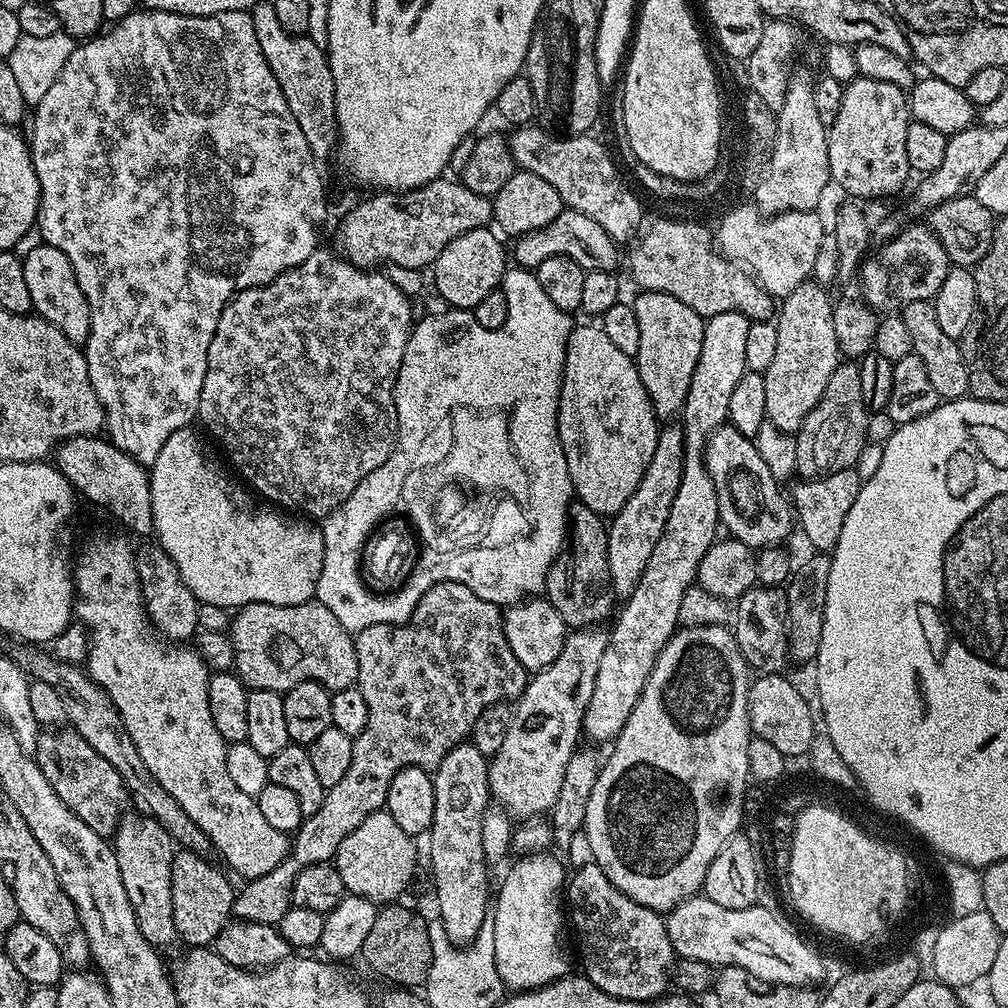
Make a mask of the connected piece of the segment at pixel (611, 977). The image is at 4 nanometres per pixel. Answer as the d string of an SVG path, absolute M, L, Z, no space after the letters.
M595 862L587 863L566 884L566 908L576 927L587 983L620 1000L663 997L674 965L665 917L622 894Z

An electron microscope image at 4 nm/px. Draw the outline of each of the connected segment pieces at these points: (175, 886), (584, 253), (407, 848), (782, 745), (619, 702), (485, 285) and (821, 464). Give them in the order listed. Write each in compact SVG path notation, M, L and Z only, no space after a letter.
M177 851L172 857L172 901L177 937L192 948L215 945L218 934L230 923L236 892L232 884L205 857Z
M565 208L558 214L558 218L554 218L554 222L550 222L550 226L542 226L542 230L527 232L526 235L519 237L515 244L515 263L524 269L534 270L539 264L546 262L546 258L555 256L574 258L578 266L590 272L594 270L610 272L617 267L615 265L617 241L613 240L610 234L606 234L606 230L598 226L598 222L590 218L590 214L582 214L573 208Z
M387 810L370 814L358 830L352 830L342 840L334 857L345 893L361 896L377 906L399 901L416 876L416 844L413 836L406 834Z
M760 674L751 681L748 689L748 717L755 739L771 742L782 750L785 758L811 753L812 739L818 734L818 724L812 721L814 708L787 680L784 674Z
M730 312L730 318L726 318L726 314L720 314L720 318L718 318L718 332L704 332L704 349L698 358L696 373L692 379L692 388L688 392L688 402L682 413L682 427L684 430L684 469L682 470L682 482L678 482L678 494L674 494L674 506L670 506L670 518L666 518L666 530L662 530L662 538L658 538L658 546L654 546L654 554L650 554L650 562L646 562L646 570L638 582L638 586L633 590L632 595L623 601L624 609L621 610L620 617L618 617L619 612L615 617L615 620L617 619L616 625L614 625L613 628L610 628L610 631L608 632L606 654L602 654L602 663L598 666L598 678L594 682L594 694L588 703L588 709L584 715L584 725L582 727L586 736L588 734L589 738L592 740L608 740L607 742L615 741L616 736L626 726L626 722L630 718L630 714L634 710L634 706L638 702L642 690L646 686L646 678L650 678L650 670L654 670L654 662L658 662L658 654L662 654L662 646L666 646L668 639L678 630L678 625L681 623L680 607L682 606L684 596L688 592L688 589L693 587L698 566L702 562L706 550L710 550L710 546L716 543L718 539L716 528L719 529L721 527L720 511L718 510L718 494L714 490L714 482L710 478L710 474L704 465L704 447L706 446L708 437L714 434L714 430L718 430L721 424L727 421L728 411L730 410L730 394L734 394L734 386L738 386L738 382L744 376L746 371L746 352L742 352L742 342L736 342L740 336L730 336L730 320L736 320L736 318L732 318L732 312Z
M491 227L470 230L454 238L454 242L450 242L446 250L438 254L430 266L430 273L432 272L432 280L436 283L437 294L445 300L448 308L474 309L478 302L482 302L482 298L486 298L486 294L501 287L510 260L504 257L504 244L499 238L501 239Z
M841 362L830 374L830 382L814 410L806 414L802 426L794 433L796 472L804 478L829 476L838 470L856 468L856 452L864 448L869 439L870 409L862 398L862 374L856 362Z

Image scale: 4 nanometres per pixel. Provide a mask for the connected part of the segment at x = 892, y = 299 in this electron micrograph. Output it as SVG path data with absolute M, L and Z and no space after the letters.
M920 224L906 229L905 232L904 229L897 231L895 236L884 242L880 252L873 251L861 263L858 269L858 284L860 280L860 288L864 291L861 292L862 299L871 308L896 310L910 302L932 300L938 294L942 282L946 282L950 267L946 250L942 242L938 242L931 228Z

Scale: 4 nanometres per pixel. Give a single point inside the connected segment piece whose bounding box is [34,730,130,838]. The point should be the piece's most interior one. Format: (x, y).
(83, 779)

